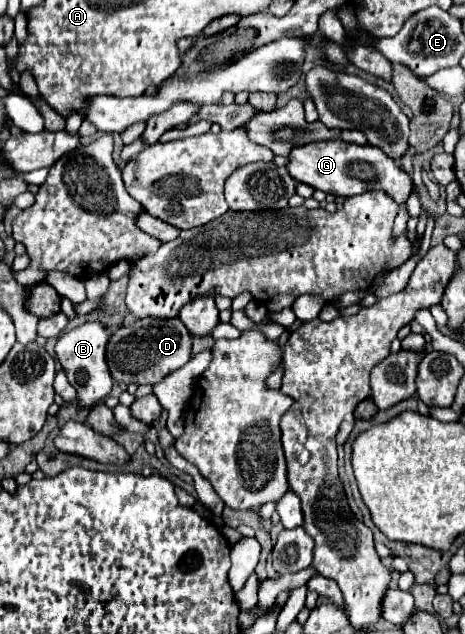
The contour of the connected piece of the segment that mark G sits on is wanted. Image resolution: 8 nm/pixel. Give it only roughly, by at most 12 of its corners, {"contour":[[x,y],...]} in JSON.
{"contour":[[371,144],[297,146],[287,170],[335,196],[413,192],[401,164]]}

